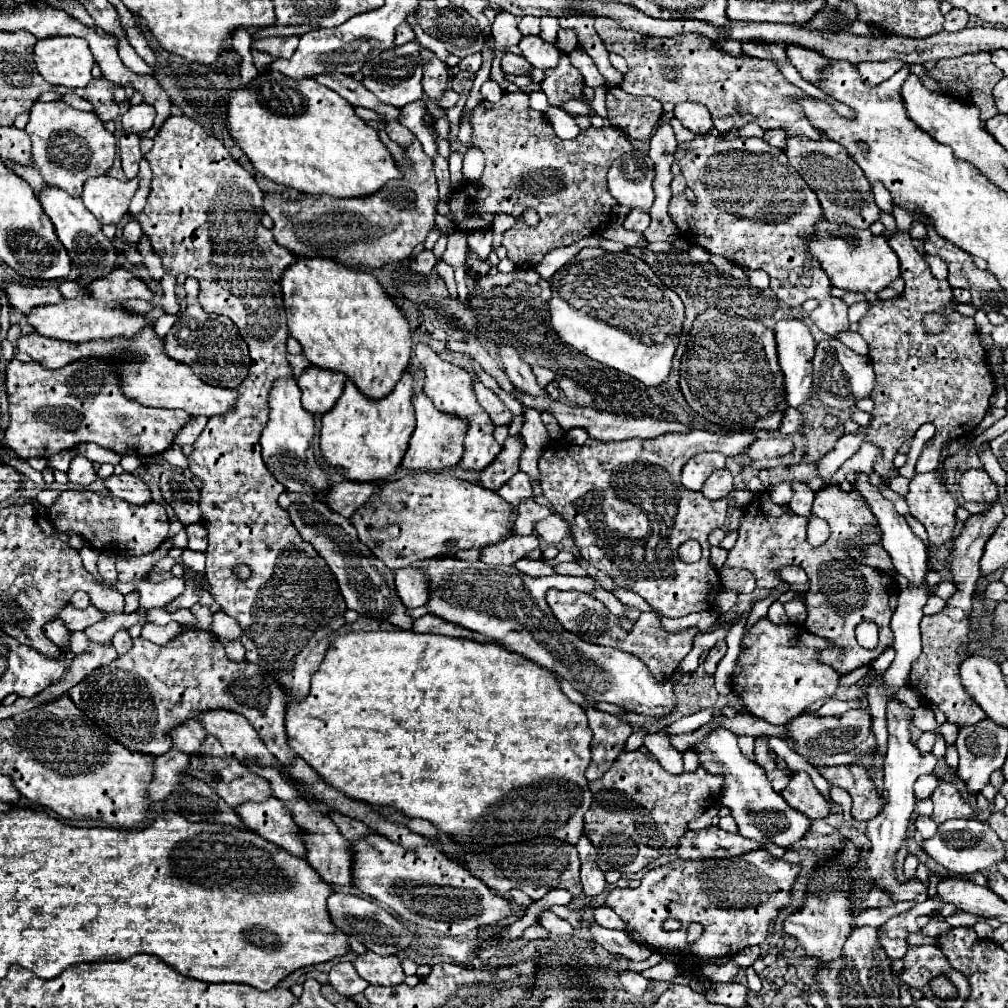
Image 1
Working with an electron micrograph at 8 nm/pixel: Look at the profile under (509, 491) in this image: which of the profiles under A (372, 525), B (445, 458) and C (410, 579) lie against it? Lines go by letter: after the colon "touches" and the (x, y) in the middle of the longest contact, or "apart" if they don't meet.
A: touches (510, 503)
B: apart
C: apart

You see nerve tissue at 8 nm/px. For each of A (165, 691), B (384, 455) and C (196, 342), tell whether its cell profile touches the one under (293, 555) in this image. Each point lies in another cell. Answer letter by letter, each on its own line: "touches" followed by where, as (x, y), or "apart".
A: touches (272, 677)
B: apart
C: touches (231, 320)

